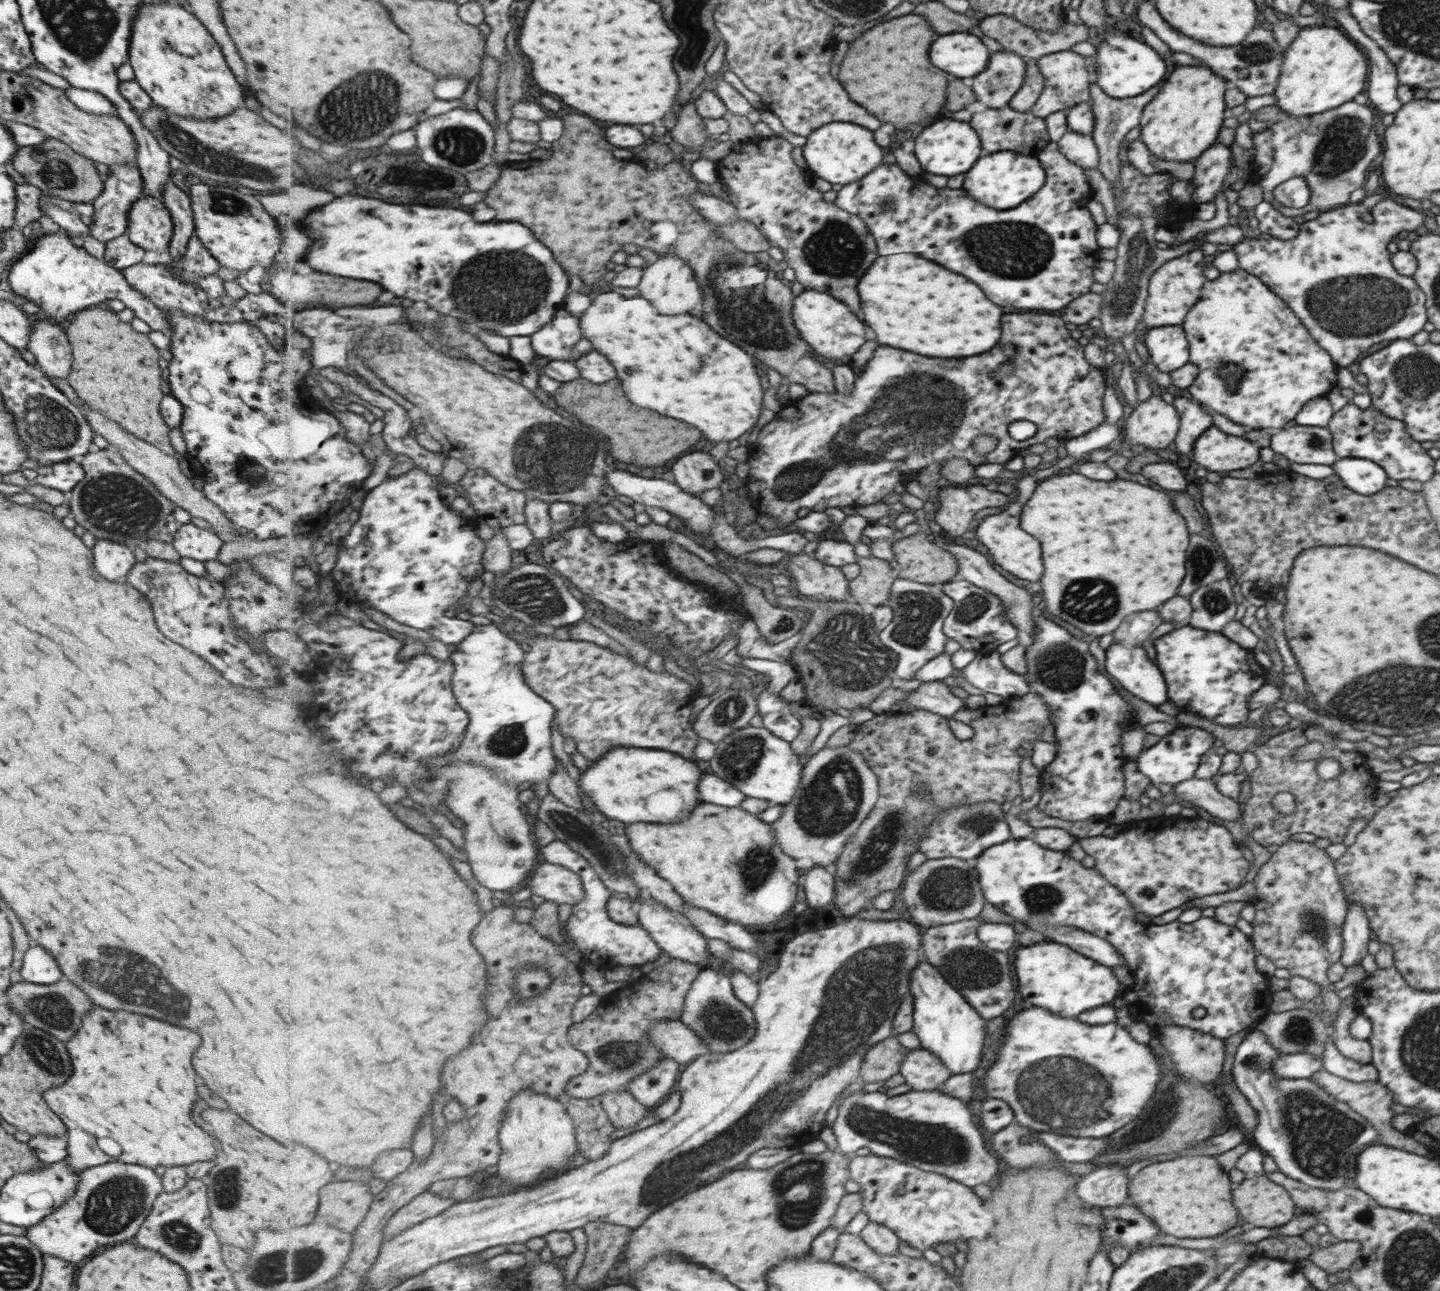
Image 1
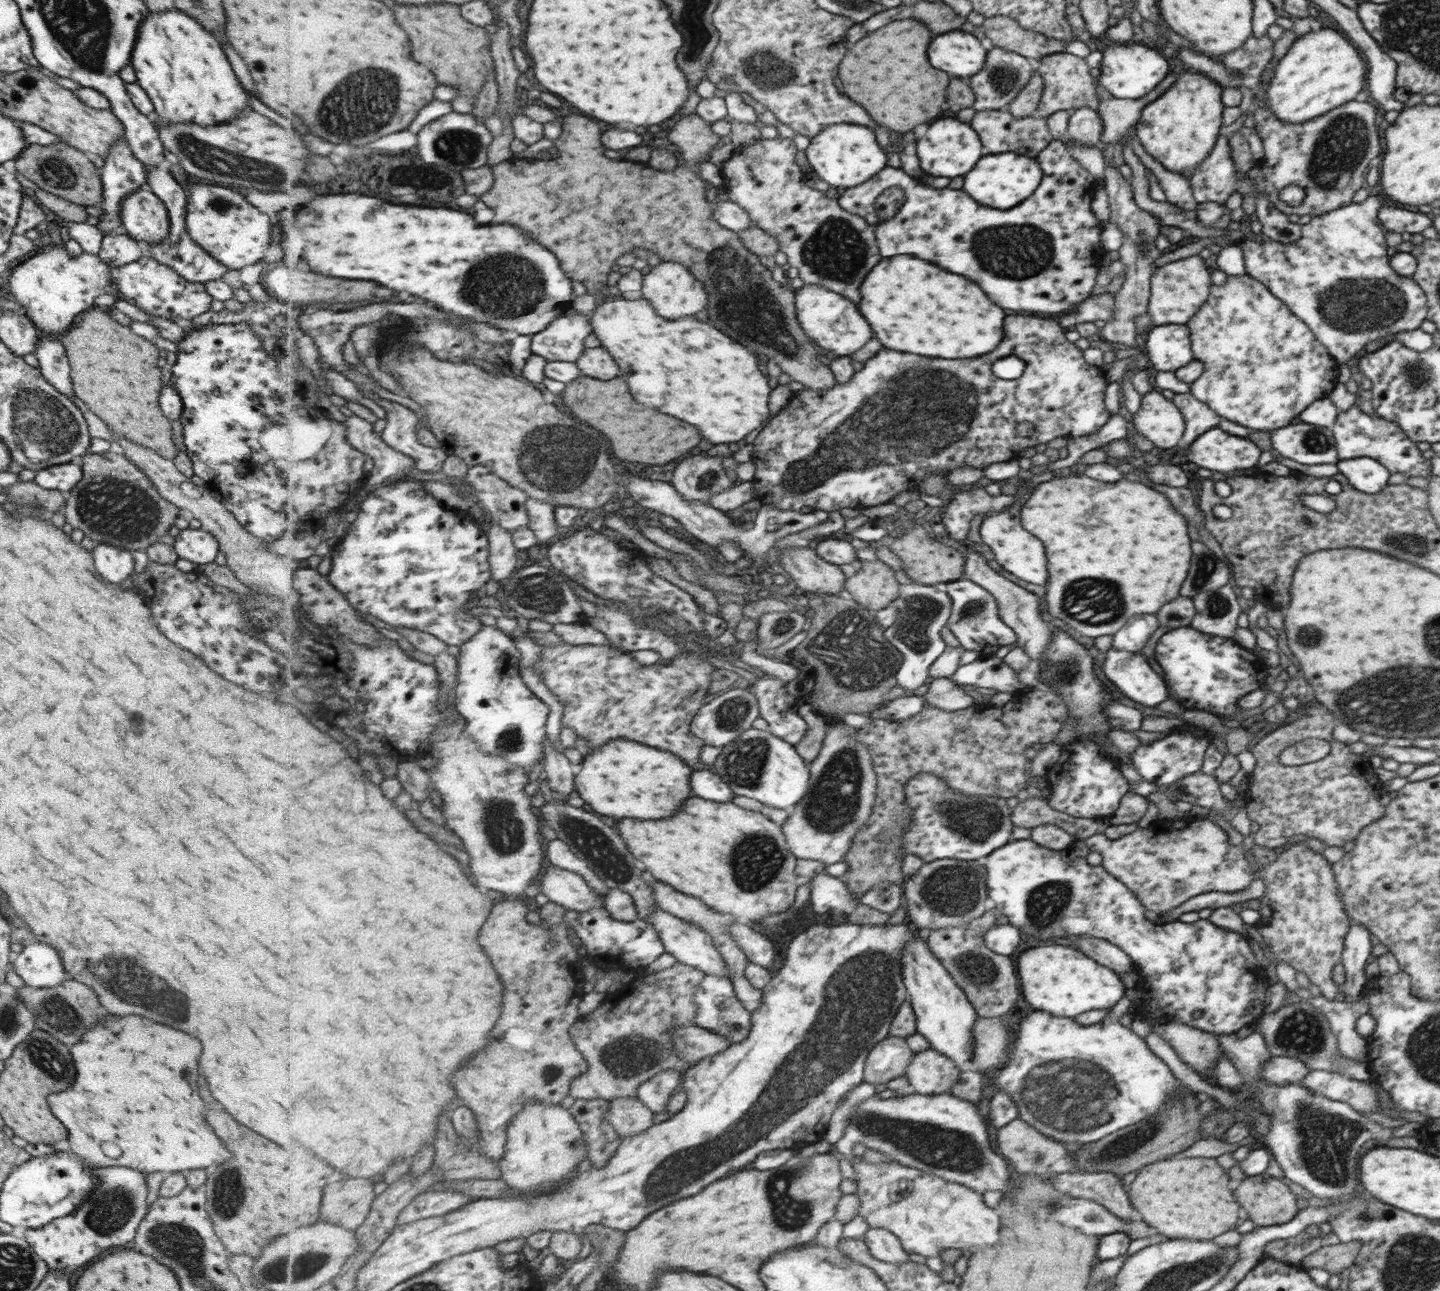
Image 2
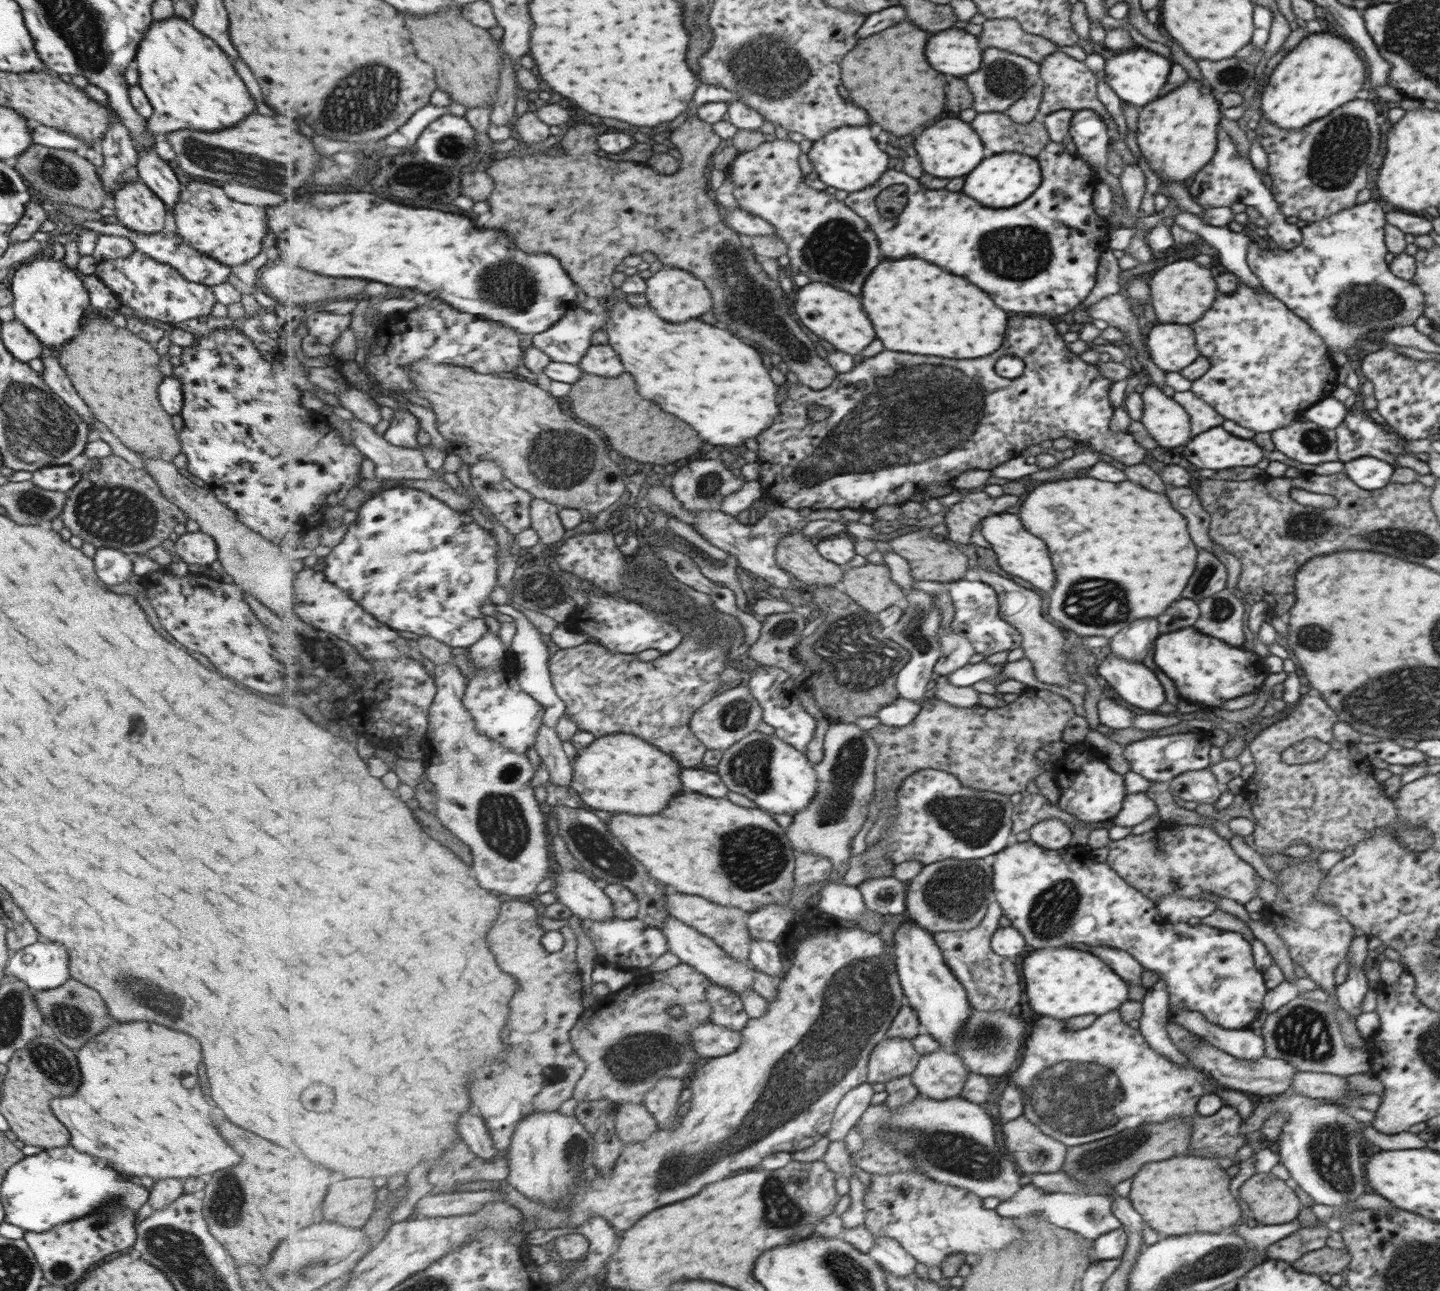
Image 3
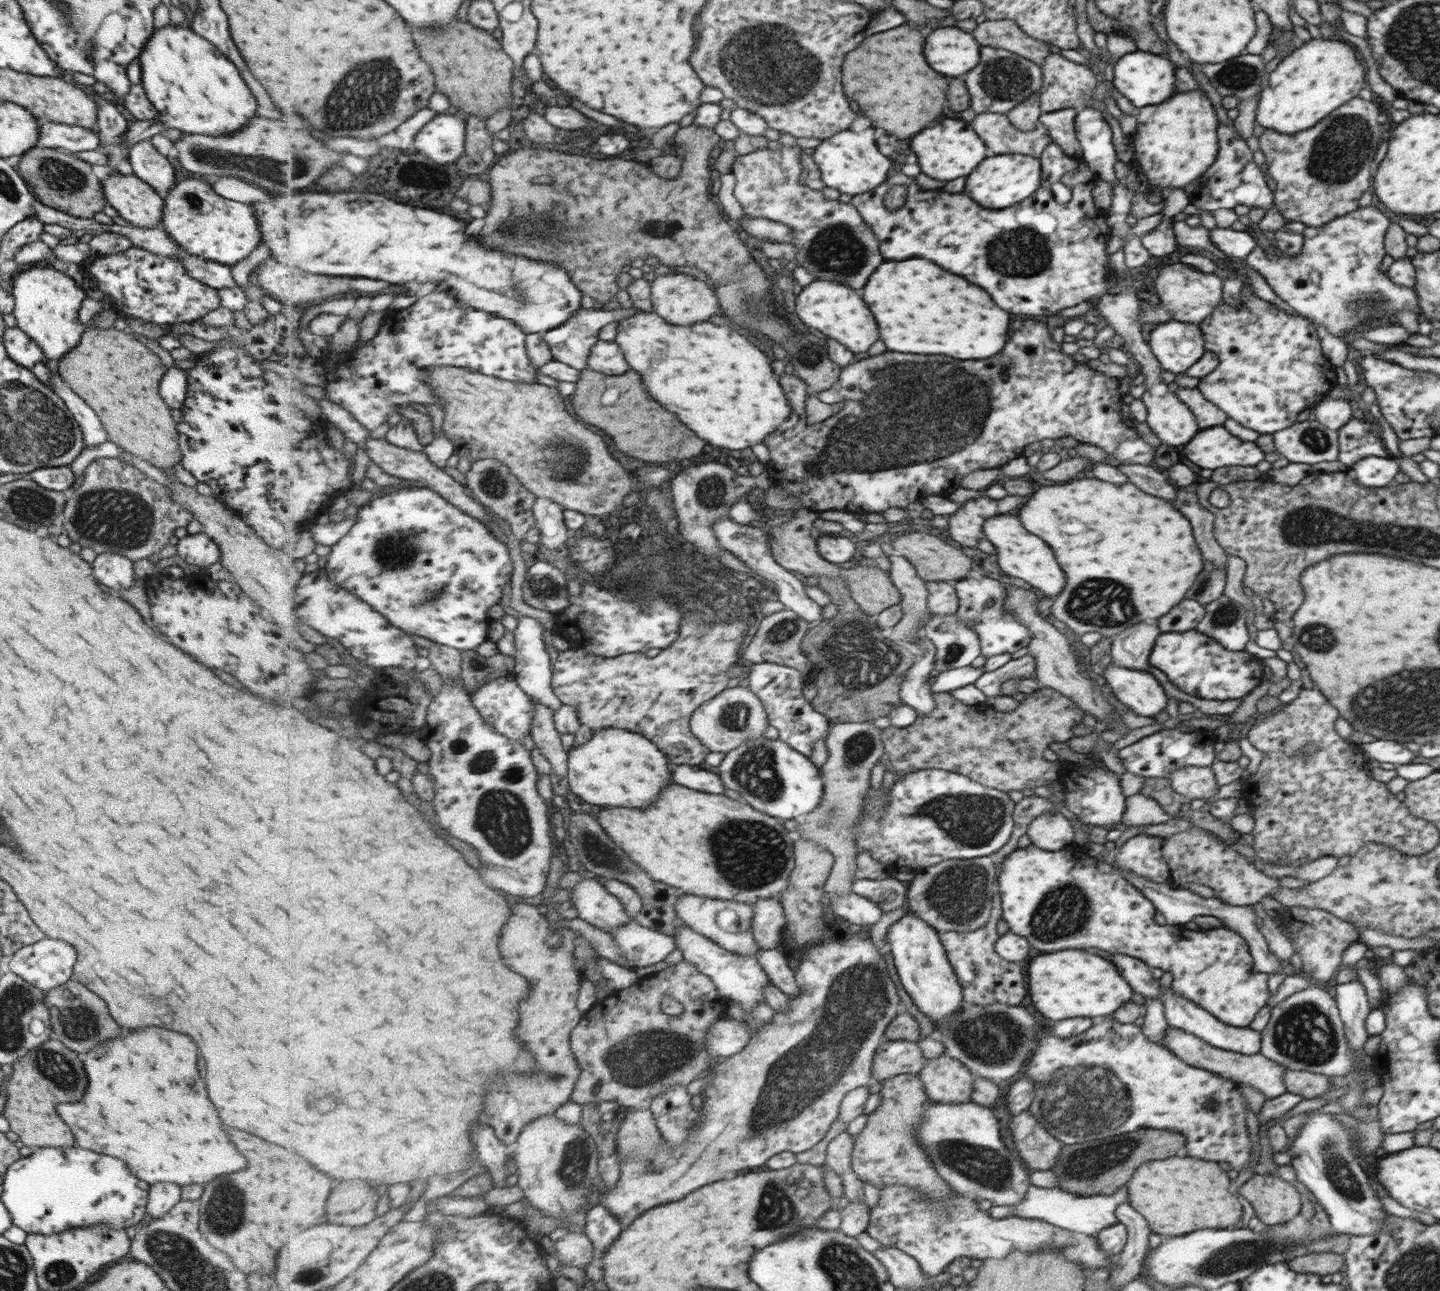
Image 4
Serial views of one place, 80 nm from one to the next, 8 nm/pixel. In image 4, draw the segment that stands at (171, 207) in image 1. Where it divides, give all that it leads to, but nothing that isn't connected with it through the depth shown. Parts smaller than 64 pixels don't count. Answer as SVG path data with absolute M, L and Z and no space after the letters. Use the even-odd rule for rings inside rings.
M140 140L128 148L127 170L148 184L161 198L167 196L173 185L172 161L163 157L149 140Z

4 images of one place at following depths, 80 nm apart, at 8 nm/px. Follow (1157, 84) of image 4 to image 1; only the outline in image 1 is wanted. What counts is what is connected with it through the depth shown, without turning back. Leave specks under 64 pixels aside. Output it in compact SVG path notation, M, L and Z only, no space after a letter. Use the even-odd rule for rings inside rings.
M1119 30L1104 32L1104 37L1095 48L1094 82L1110 98L1129 98L1138 96L1155 86L1165 76L1163 60L1145 44L1127 38Z

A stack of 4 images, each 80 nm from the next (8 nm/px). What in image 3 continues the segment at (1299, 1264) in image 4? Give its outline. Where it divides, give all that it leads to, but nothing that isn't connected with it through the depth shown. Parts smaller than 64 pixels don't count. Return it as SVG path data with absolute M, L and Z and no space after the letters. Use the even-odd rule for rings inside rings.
M1323 1247L1303 1254L1301 1258L1292 1262L1293 1268L1309 1274L1337 1274L1348 1267L1351 1256L1348 1250Z

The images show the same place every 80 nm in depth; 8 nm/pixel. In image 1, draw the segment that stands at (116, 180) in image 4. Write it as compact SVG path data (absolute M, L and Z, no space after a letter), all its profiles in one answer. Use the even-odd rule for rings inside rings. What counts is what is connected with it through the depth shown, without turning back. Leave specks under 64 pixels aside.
M141 195L130 206L125 235L129 242L144 251L161 254L166 252L173 232L171 221L160 198Z

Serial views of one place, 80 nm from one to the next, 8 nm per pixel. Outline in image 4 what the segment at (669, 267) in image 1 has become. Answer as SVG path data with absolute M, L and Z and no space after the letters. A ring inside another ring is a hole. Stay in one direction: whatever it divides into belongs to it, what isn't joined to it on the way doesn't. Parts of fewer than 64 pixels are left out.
M668 273L657 276L652 282L652 295L650 300L653 310L659 316L665 316L669 324L679 324L679 326L691 326L695 322L709 320L713 314L719 312L719 297L710 288L710 285L703 280L698 280L695 276L683 273Z

